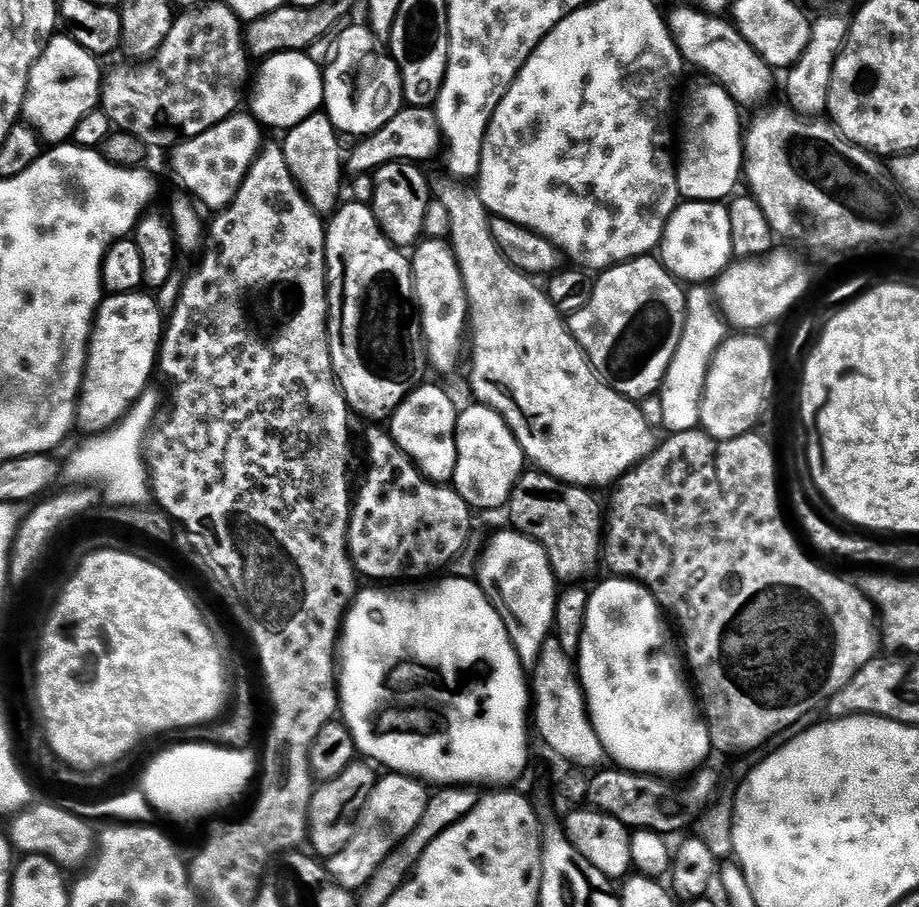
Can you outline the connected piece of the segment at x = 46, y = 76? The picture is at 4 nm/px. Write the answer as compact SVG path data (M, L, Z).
M56 34L44 46L44 52L33 64L30 70L28 89L25 90L25 100L22 109L23 119L29 120L36 127L36 132L49 145L63 144L68 136L80 124L80 116L88 112L88 91L92 88L92 64L90 53L78 42L74 42L67 34Z

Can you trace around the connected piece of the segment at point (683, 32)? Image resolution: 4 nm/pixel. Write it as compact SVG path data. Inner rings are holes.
M695 6L676 8L672 13L669 11L666 19L668 29L685 61L691 67L693 64L694 67L701 68L708 75L705 77L724 87L737 105L752 104L767 94L772 86L774 69L752 49L746 38L742 38L735 23L727 19L720 20L724 18Z

